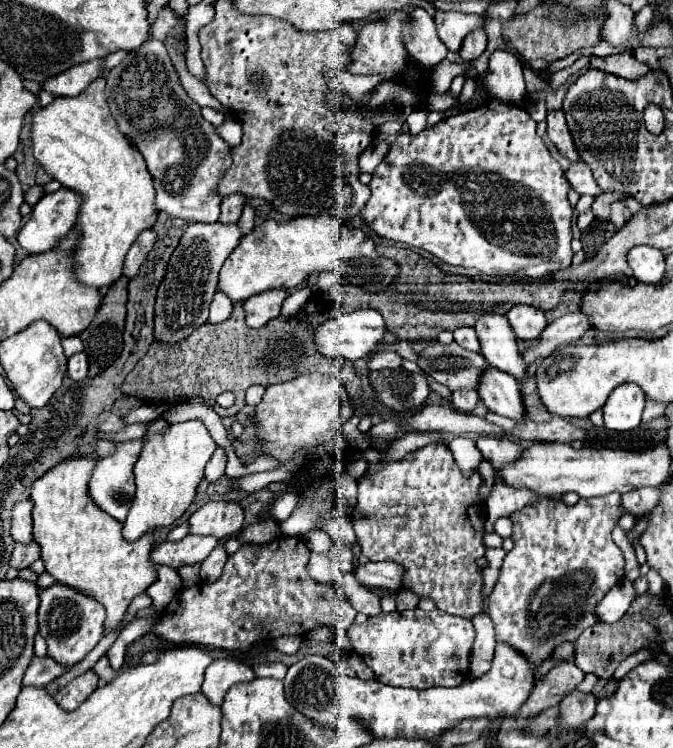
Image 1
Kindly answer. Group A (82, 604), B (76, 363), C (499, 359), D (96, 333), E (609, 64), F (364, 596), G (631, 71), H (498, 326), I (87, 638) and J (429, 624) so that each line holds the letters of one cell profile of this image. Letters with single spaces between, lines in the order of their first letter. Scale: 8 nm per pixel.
A I
B
C H
D
E G
F
J

